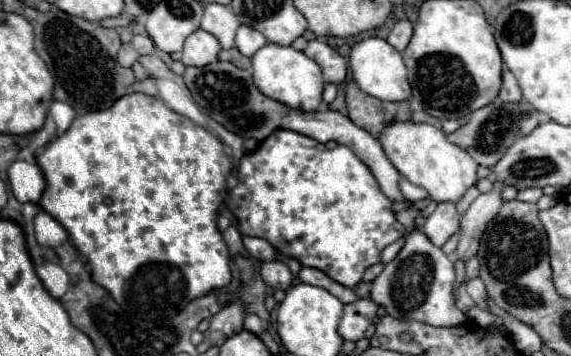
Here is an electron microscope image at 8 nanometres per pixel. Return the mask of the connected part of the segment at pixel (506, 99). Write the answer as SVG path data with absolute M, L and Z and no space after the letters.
M505 70L503 72L503 86L501 86L501 92L499 92L499 100L503 104L509 104L509 102L521 102L521 88L517 84L517 78Z

